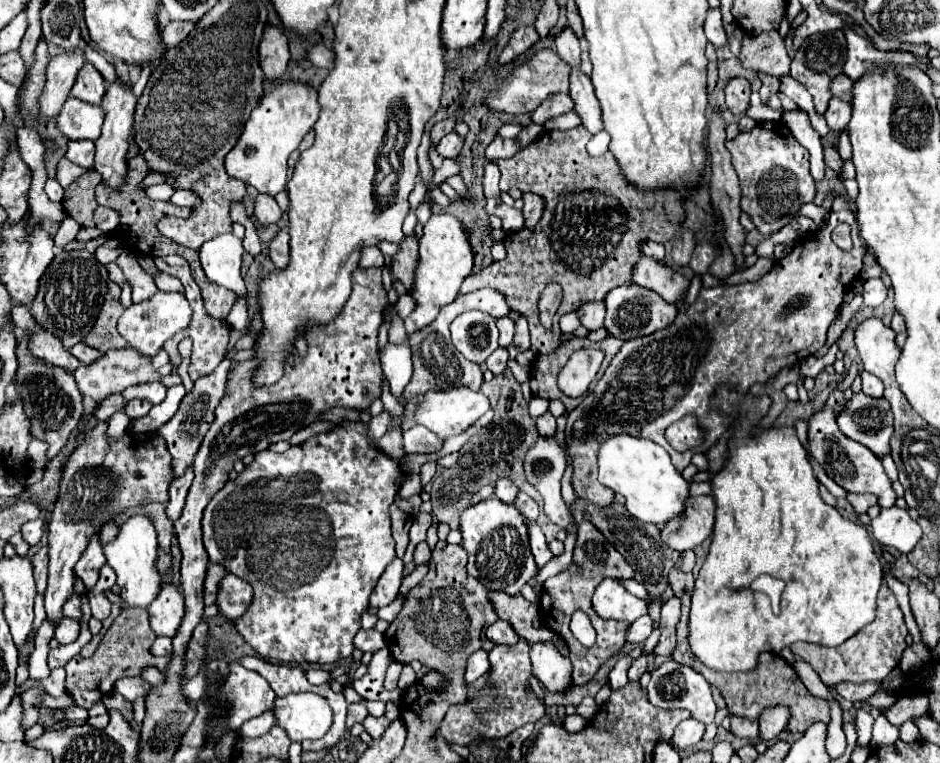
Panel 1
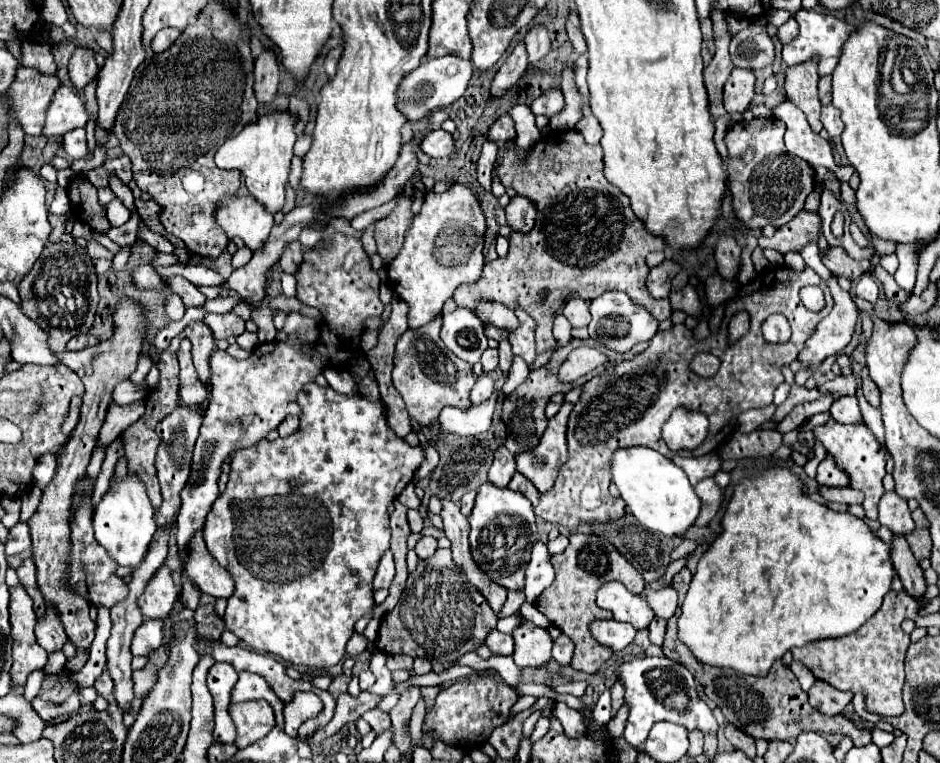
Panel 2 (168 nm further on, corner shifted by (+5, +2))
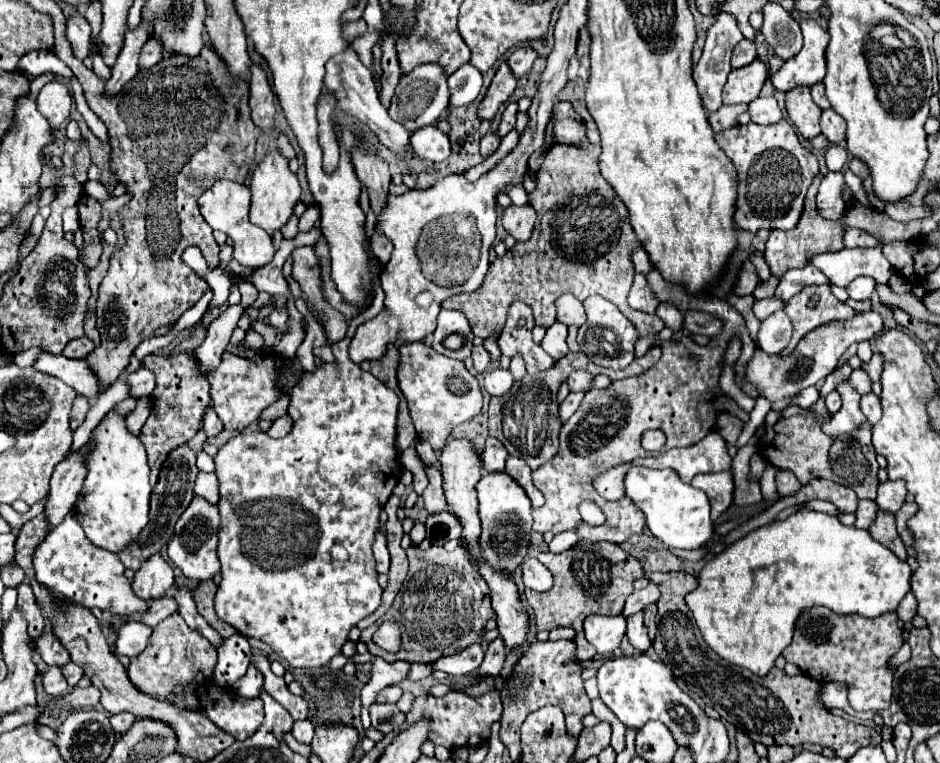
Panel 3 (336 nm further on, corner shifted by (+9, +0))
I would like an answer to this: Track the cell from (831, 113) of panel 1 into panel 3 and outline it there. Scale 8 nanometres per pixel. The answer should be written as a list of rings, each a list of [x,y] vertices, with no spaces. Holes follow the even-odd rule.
[[[831,108],[829,110],[823,110],[821,114],[821,132],[827,136],[827,140],[831,144],[839,144],[845,140],[845,120],[833,112]]]

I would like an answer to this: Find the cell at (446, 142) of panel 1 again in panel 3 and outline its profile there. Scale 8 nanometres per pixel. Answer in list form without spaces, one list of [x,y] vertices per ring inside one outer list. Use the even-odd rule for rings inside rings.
[[[425,126],[411,134],[411,148],[415,154],[429,162],[443,162],[451,154],[449,138],[437,126]]]

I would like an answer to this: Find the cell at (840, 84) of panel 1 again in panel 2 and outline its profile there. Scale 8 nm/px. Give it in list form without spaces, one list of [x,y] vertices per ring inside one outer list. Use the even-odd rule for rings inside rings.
[[[823,76],[819,80],[819,98],[823,106],[831,104],[831,76]]]

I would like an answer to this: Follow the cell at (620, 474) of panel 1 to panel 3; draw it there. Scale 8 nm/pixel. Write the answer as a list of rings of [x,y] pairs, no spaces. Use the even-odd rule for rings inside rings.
[[[631,466],[625,474],[625,496],[643,512],[647,528],[669,548],[695,550],[713,536],[709,518],[709,500],[705,492],[685,484],[673,470],[653,470],[647,466]]]

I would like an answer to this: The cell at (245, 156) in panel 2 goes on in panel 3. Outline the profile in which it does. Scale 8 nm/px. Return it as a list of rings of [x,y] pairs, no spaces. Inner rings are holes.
[[[279,150],[267,152],[265,158],[257,162],[257,166],[251,172],[249,190],[251,190],[251,222],[267,230],[269,234],[287,224],[289,216],[293,214],[293,206],[301,196],[297,176],[289,170],[289,160]]]

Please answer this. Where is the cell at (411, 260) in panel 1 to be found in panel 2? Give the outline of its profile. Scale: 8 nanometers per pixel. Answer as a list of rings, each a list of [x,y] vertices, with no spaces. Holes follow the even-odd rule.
[[[401,192],[395,196],[395,202],[397,206],[393,208],[393,212],[387,218],[375,222],[377,252],[385,264],[389,264],[399,254],[403,246],[405,230],[411,226],[411,220],[413,220],[411,198],[405,192]]]

